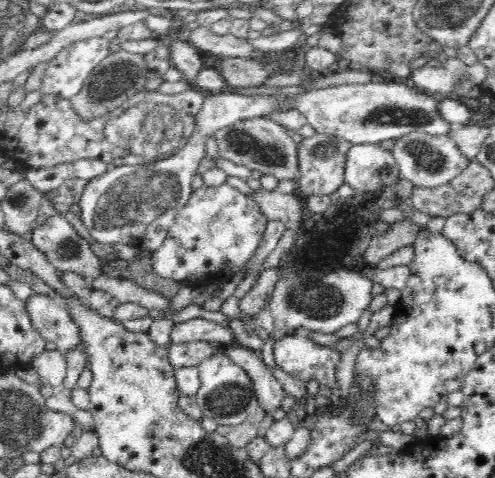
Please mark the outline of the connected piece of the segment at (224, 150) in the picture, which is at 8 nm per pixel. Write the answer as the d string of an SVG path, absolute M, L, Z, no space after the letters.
M254 117L233 122L227 127L215 130L218 155L234 164L242 164L250 170L259 170L263 175L274 175L279 181L296 180L299 176L300 161L298 146L290 132L273 119Z

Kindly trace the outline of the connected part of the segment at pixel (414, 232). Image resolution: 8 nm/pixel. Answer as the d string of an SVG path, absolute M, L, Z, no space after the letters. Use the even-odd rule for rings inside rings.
M400 224L400 230L398 230L400 234L396 234L396 228L394 228L394 232L390 230L381 236L374 235L372 240L370 240L370 244L368 244L368 248L366 248L366 252L364 252L364 260L371 267L377 267L384 258L391 256L396 250L413 244L417 240L416 236L419 236L418 230L421 231L421 229L418 226ZM404 232L408 232L408 234L404 234Z

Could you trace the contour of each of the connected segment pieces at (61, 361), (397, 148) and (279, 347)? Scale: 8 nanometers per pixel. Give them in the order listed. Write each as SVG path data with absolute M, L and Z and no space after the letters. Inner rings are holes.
M44 349L40 354L32 357L30 367L34 368L40 378L53 388L55 394L63 387L67 376L66 353L58 349Z
M420 129L395 138L391 141L388 149L399 166L400 176L420 187L433 187L449 183L462 173L470 162L459 153L449 134L434 136L420 131Z
M286 334L273 344L276 365L294 379L304 384L316 379L320 386L336 386L337 366L341 351L324 347L306 334Z

